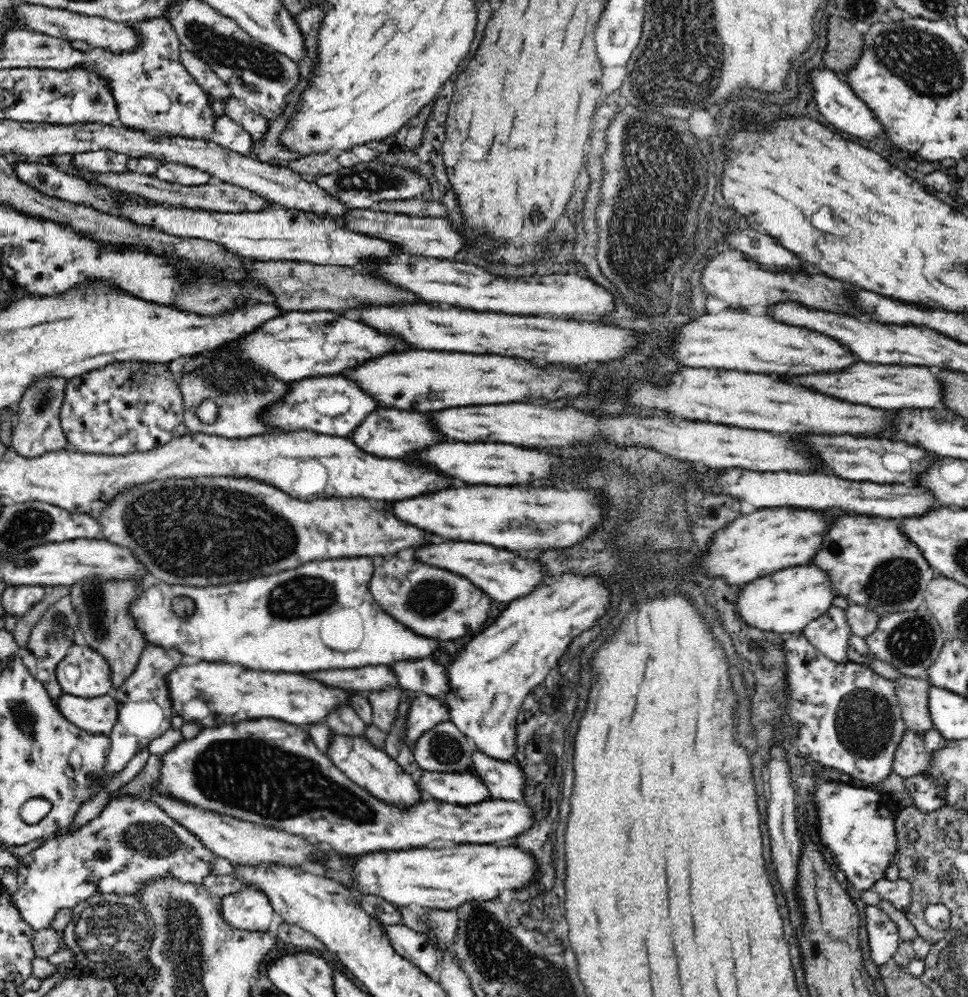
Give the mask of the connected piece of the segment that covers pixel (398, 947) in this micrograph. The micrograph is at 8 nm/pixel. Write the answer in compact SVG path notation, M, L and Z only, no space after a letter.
M382 924L382 927L388 933L390 944L402 958L409 960L428 976L438 975L438 951L427 942L427 937L423 933L416 932L403 924Z

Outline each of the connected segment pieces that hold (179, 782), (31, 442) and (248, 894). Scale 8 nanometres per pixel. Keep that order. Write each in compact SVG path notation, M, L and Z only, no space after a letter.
M272 718L206 725L190 740L180 741L174 749L162 754L158 790L166 792L164 799L198 807L200 811L301 835L319 845L328 846L346 858L347 862L356 862L358 858L373 852L426 847L437 843L506 844L534 826L532 809L526 803L510 800L490 798L482 803L464 806L436 802L431 798L426 803L410 806L408 811L387 806L345 776L325 753L320 752L308 734L309 731L300 730L300 726Z
M46 376L36 380L15 407L19 417L18 424L13 426L12 448L20 455L26 457L42 456L46 452L56 452L64 448L67 443L60 420L60 410L65 399L65 386L67 380L59 376Z
M252 885L241 892L224 896L221 908L230 925L247 930L270 928L278 920L270 899Z

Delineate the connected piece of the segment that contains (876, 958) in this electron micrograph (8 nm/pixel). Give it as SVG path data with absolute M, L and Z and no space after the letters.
M867 905L862 920L868 931L869 965L875 970L877 964L892 958L902 938L898 935L896 923L878 905Z

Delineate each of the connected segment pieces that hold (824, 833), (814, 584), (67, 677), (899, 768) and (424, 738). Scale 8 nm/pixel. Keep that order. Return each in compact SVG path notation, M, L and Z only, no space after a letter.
M846 782L818 784L814 798L820 816L818 836L834 856L831 862L836 862L844 870L844 880L848 880L855 891L872 889L877 880L884 876L891 861L896 861L895 819L899 809L895 802L883 793L878 794L865 786L854 788Z
M811 564L785 568L748 583L738 598L740 616L760 630L774 630L774 633L790 634L802 631L815 617L822 616L834 604L835 592L827 582L826 574Z
M72 644L69 650L57 664L57 681L64 693L82 697L113 693L111 670L104 656L88 645Z
M934 728L926 729L922 733L907 729L899 741L892 771L904 779L924 774L931 753L946 744L947 740Z
M450 720L427 730L415 740L414 759L426 771L472 772L475 748L467 736Z

